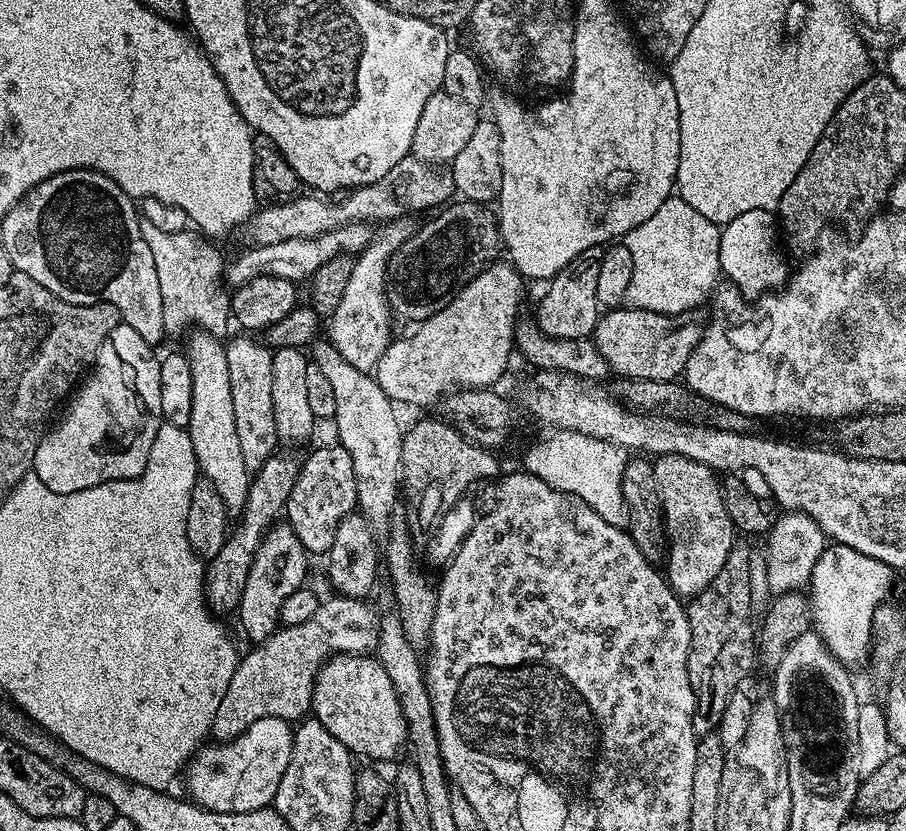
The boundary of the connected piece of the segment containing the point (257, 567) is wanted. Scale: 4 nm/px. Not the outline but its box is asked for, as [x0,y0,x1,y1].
[238,522,310,642]

